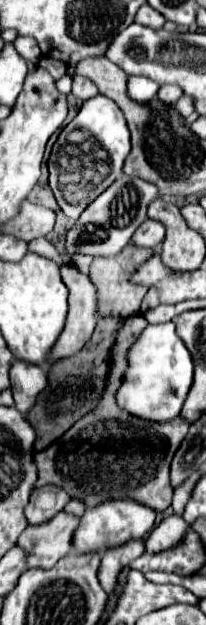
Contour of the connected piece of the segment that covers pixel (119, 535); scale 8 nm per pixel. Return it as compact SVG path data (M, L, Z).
M134 499L104 501L100 505L84 511L78 529L74 531L74 549L76 549L76 553L104 551L108 547L116 547L118 543L126 543L130 539L140 539L150 533L150 529L154 527L154 519L156 519L156 511Z

